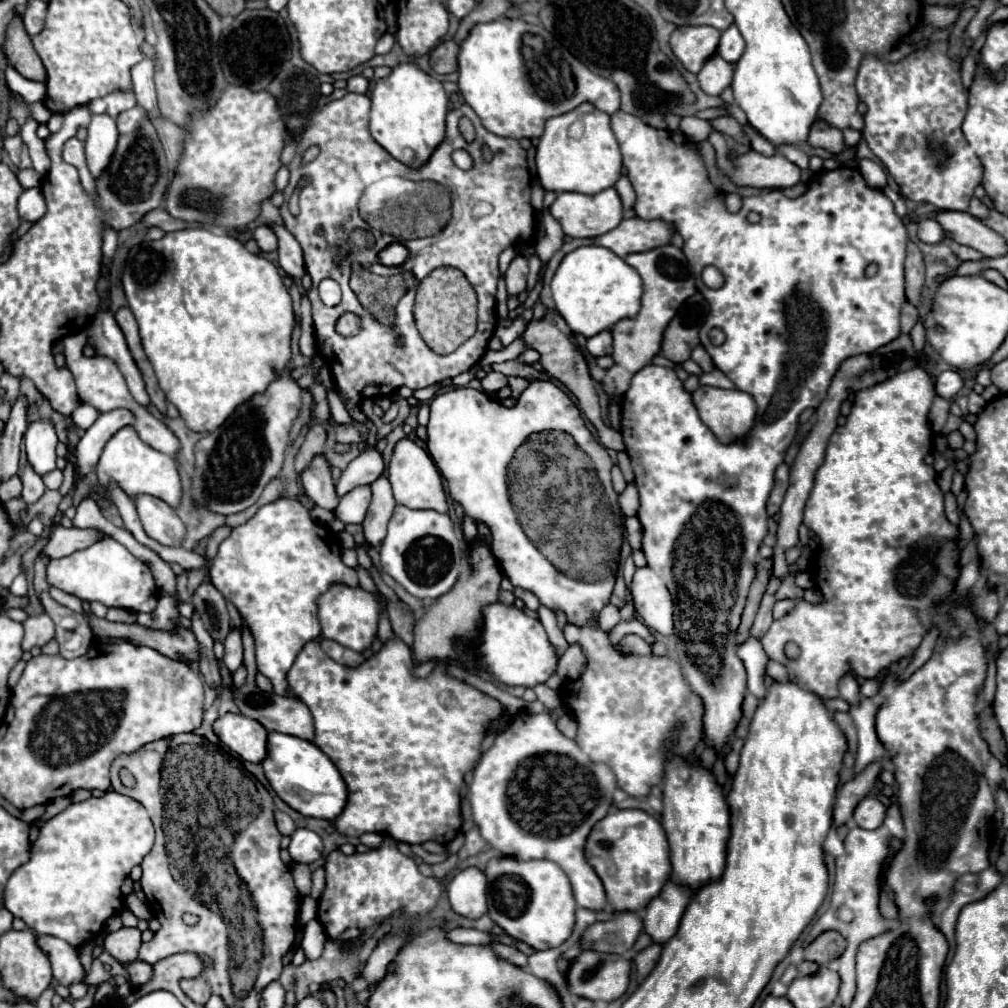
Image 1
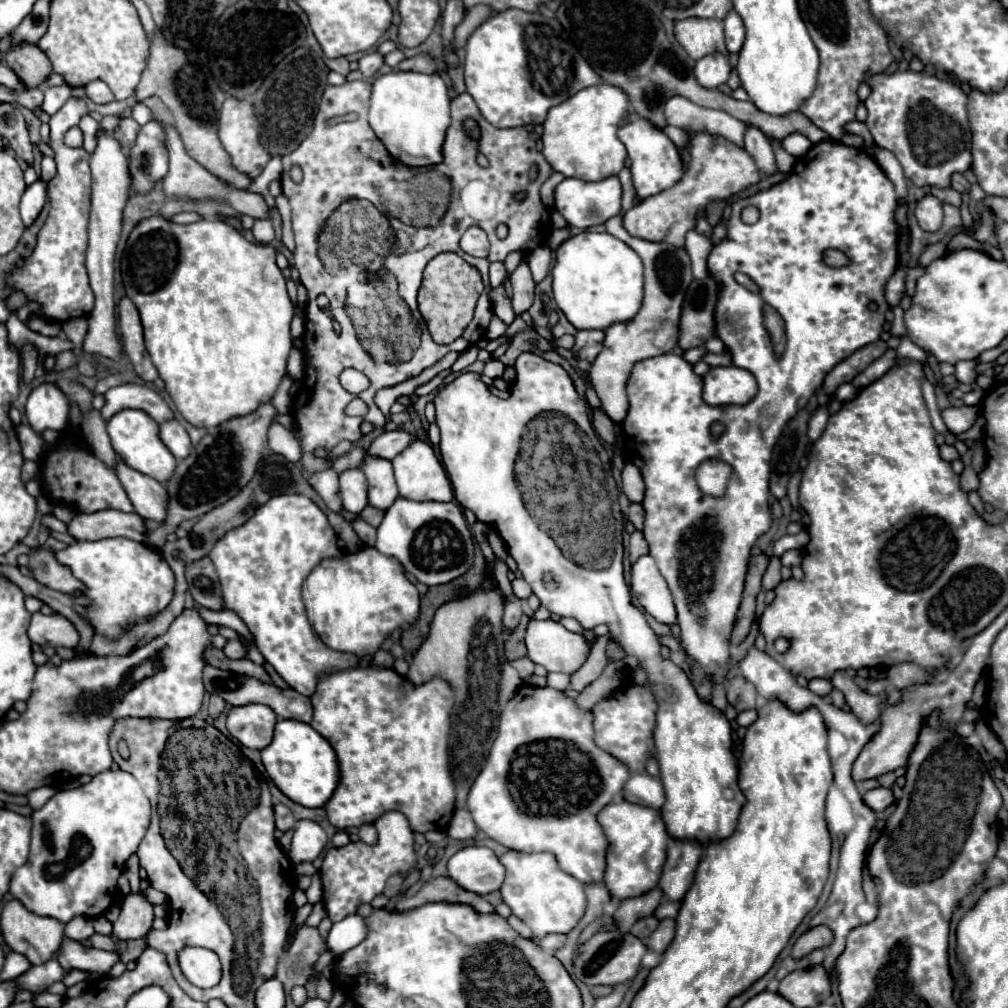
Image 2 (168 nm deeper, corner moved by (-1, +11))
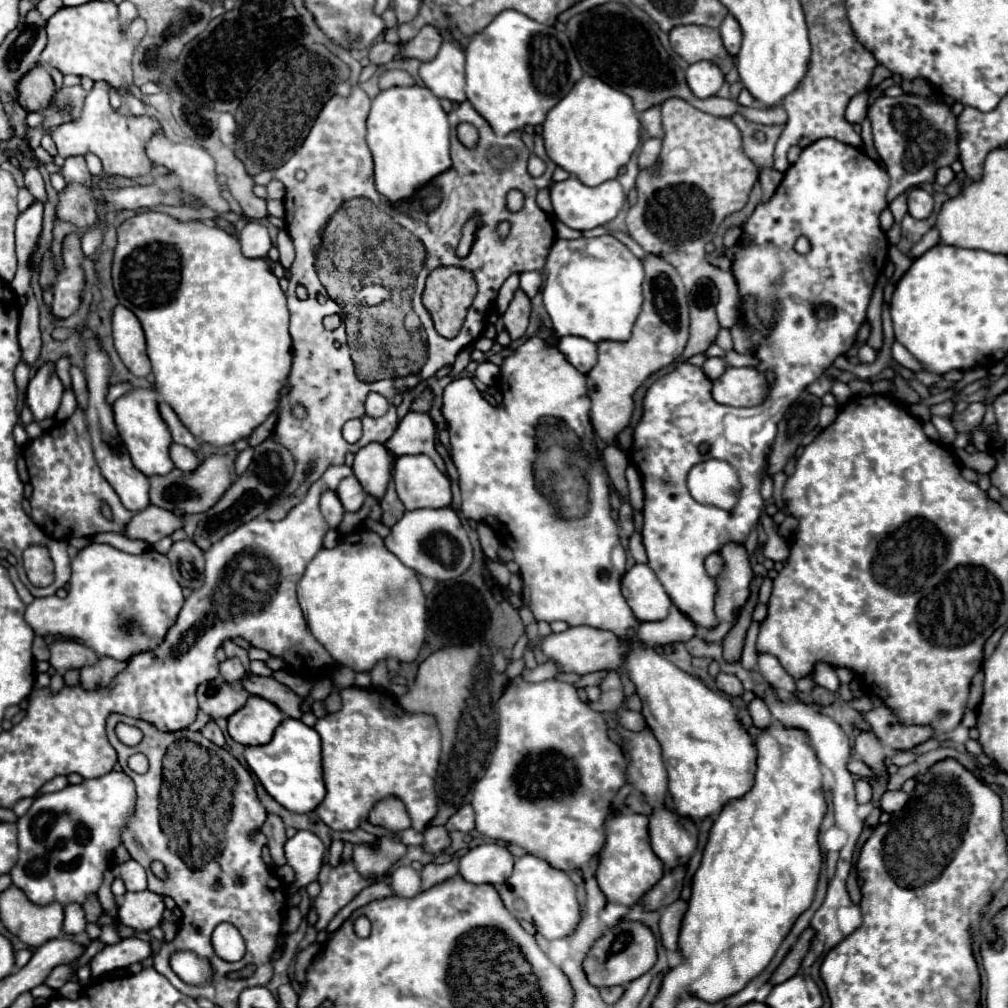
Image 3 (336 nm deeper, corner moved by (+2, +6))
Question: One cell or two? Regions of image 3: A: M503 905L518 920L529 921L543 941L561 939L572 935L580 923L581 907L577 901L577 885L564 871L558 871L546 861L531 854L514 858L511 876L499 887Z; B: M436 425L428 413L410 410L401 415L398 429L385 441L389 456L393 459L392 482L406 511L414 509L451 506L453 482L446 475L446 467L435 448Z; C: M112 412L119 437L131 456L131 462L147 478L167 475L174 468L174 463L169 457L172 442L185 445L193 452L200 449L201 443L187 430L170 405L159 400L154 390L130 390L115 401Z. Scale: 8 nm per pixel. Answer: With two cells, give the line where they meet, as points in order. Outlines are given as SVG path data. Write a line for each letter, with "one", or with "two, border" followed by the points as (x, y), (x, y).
A: one
B: two, border (393, 459), (402, 454), (423, 453), (444, 473)
C: two, border (159, 400), (157, 402), (158, 413), (166, 425), (172, 441)

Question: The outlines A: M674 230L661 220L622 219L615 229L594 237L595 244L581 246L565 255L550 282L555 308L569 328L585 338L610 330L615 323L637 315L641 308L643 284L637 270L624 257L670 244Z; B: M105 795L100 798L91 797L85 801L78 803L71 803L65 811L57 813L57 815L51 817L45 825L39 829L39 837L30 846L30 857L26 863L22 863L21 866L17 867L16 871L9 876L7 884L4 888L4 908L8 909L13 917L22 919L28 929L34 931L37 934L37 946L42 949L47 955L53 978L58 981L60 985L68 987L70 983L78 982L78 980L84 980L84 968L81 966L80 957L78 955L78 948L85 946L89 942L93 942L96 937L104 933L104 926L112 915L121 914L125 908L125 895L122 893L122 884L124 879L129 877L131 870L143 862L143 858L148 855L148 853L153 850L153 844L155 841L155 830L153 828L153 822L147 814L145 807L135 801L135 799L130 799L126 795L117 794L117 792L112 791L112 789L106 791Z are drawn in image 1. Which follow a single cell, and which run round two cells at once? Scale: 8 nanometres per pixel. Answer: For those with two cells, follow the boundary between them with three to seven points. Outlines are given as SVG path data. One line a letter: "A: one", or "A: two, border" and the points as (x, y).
A: two, border (594, 245), (605, 246), (623, 258)
B: two, border (37, 934), (45, 933), (62, 938), (77, 949)

